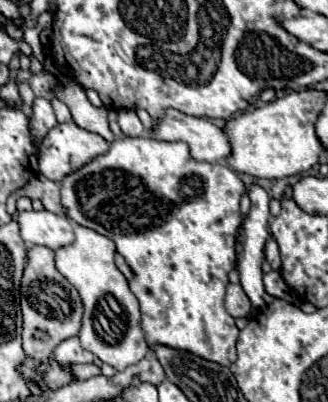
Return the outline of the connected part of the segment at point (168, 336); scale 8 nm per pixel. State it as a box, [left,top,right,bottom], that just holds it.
[61,137,245,367]

